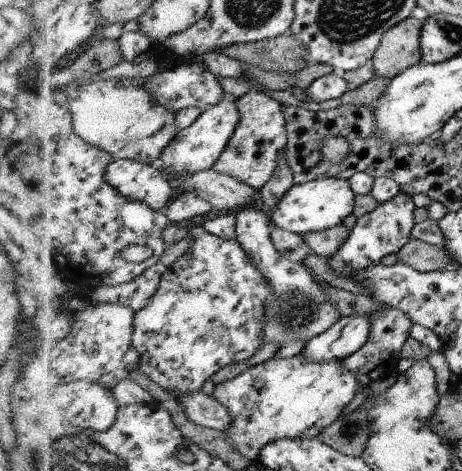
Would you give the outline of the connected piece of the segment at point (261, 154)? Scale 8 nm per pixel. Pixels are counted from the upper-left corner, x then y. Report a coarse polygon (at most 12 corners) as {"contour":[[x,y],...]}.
{"contour":[[260,90],[214,168],[261,190],[288,150],[284,105]]}

